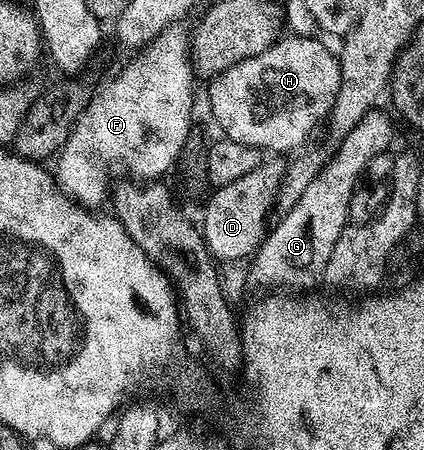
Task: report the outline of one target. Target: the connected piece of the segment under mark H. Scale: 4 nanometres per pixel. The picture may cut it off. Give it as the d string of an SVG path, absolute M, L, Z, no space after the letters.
M288 36L276 41L270 45L266 50L262 50L262 54L258 54L254 58L246 58L242 62L238 62L234 66L225 69L224 72L219 72L217 76L211 77L208 88L208 104L212 107L212 116L216 119L216 124L221 128L223 135L230 140L236 140L239 144L249 144L252 148L263 148L272 154L285 154L291 153L293 150L299 149L300 144L312 131L316 128L316 123L323 121L331 112L336 95L340 89L340 62L335 51L332 52L320 40L315 40L312 36Z

